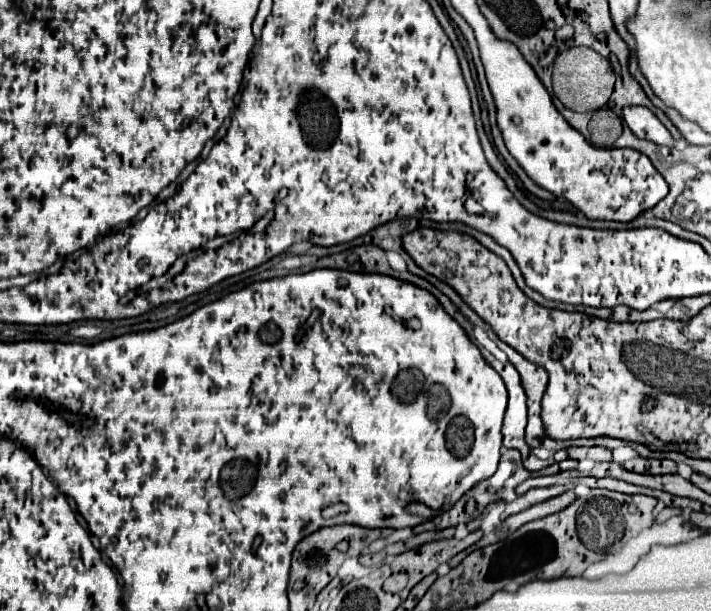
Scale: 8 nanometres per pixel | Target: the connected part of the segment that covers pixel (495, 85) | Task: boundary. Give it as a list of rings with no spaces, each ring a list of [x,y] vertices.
[[[477,2],[451,4],[473,26],[505,146],[537,186],[563,196],[589,220],[631,222],[667,196],[667,182],[645,154],[633,148],[591,146],[581,132],[567,124],[519,48],[491,34]]]

